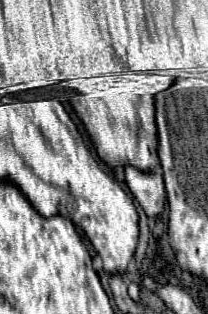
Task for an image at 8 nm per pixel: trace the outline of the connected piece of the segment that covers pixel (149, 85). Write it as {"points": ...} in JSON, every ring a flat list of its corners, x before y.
{"points":[[122,72,122,74,106,74,100,88,92,88,86,80,72,80,72,84,62,86,74,86,68,96,64,96,78,118,82,120,86,132,90,134,90,140,104,164,110,168,116,166,134,166,142,172,150,172,158,166,158,134,154,134,154,94,170,88,174,84,174,78,168,74,144,74,144,72]]}

